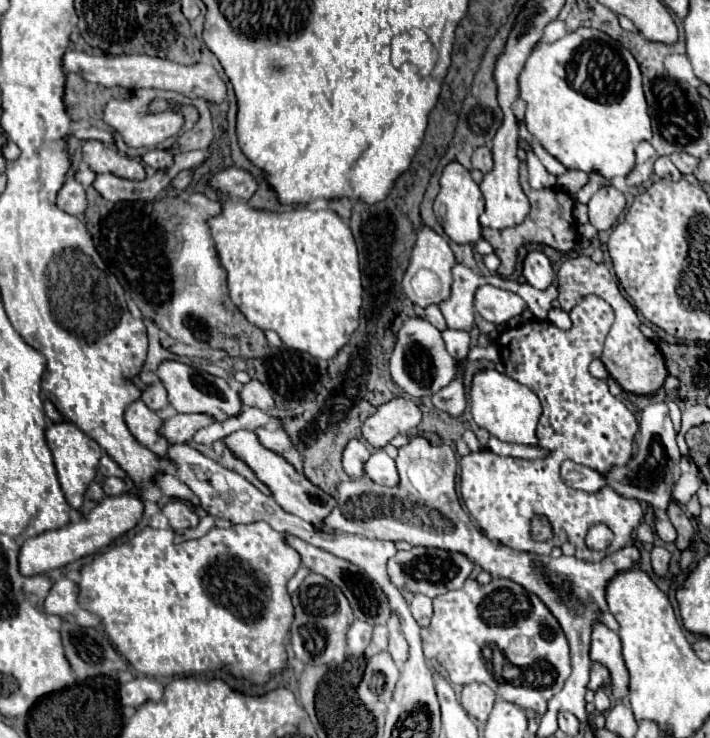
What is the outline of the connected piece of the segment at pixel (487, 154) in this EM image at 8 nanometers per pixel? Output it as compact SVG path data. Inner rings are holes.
M478 146L478 150L474 150L472 166L482 170L482 172L490 172L492 170L492 152L490 152L488 146Z

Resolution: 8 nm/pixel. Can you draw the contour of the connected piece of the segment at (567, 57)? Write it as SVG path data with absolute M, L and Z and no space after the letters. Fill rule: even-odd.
M578 28L576 32L570 32L556 42L540 44L526 60L518 84L520 98L526 102L524 124L528 132L540 140L548 154L558 158L570 170L598 170L606 178L626 176L634 166L636 144L652 138L648 106L646 98L642 96L638 62L628 48L624 48L618 40L610 38L600 30ZM576 78L586 78L590 84L572 84L572 80Z

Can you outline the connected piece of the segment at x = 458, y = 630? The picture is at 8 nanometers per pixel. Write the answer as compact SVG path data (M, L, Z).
M468 578L460 590L436 596L432 622L428 628L422 628L422 642L426 658L438 660L446 668L450 682L458 686L482 682L500 698L514 702L520 708L530 708L540 716L546 712L550 698L562 690L566 678L570 676L568 642L558 620L538 596L526 592L520 584L506 578L496 578L486 586Z

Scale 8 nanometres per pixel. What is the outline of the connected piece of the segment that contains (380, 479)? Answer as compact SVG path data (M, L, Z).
M374 450L370 460L364 464L364 472L376 484L382 484L382 486L398 484L398 472L396 472L394 460L384 450Z

